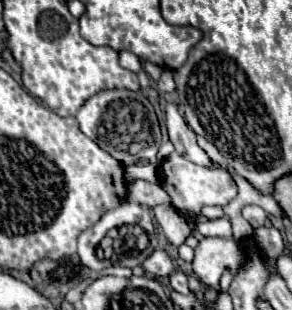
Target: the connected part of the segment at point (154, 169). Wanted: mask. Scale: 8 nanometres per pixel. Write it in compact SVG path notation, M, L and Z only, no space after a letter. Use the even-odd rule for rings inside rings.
M134 164L130 168L126 168L126 180L134 182L134 180L146 180L152 184L158 184L158 166L156 164Z

